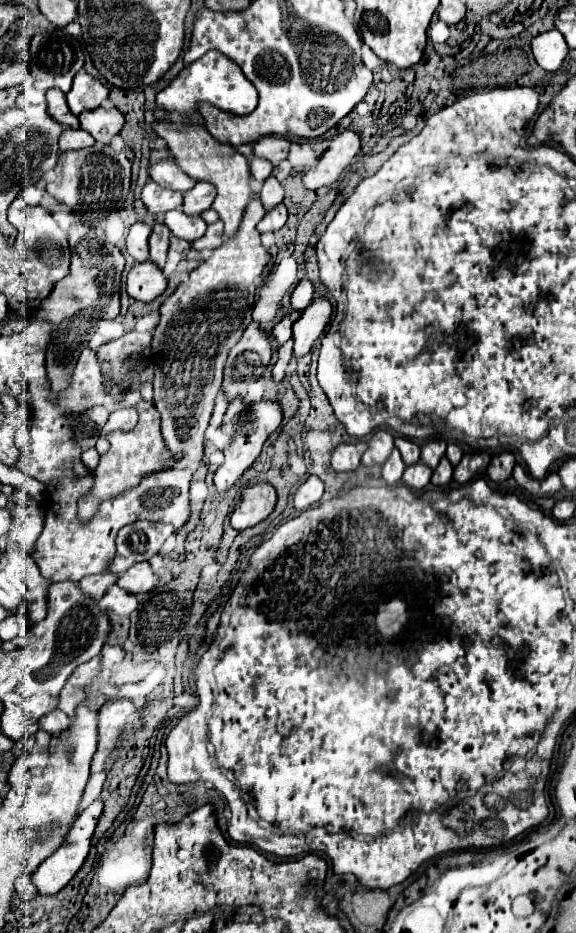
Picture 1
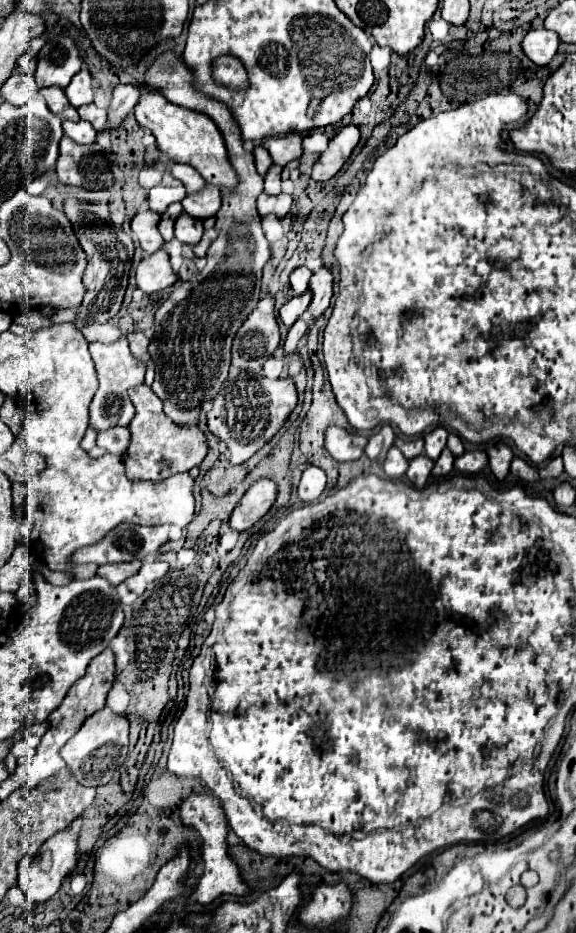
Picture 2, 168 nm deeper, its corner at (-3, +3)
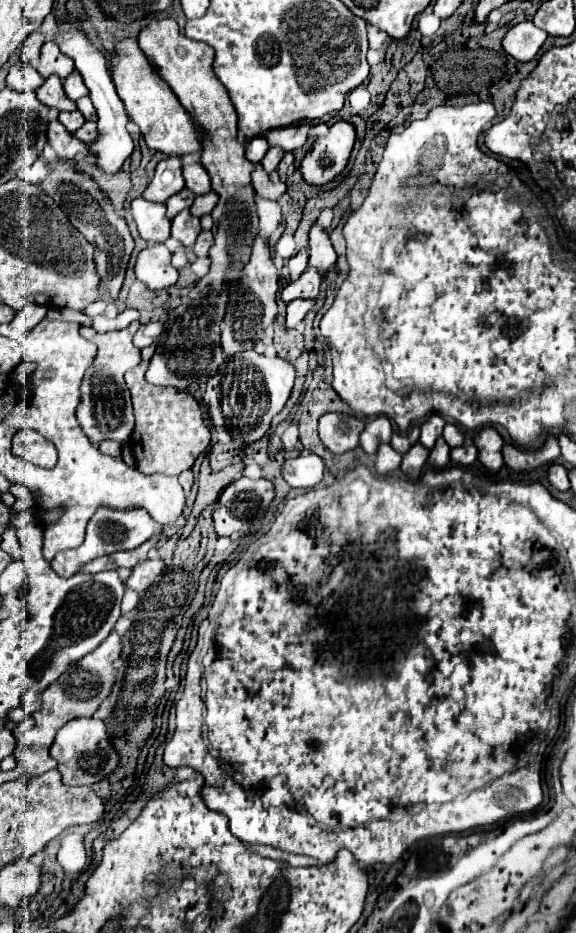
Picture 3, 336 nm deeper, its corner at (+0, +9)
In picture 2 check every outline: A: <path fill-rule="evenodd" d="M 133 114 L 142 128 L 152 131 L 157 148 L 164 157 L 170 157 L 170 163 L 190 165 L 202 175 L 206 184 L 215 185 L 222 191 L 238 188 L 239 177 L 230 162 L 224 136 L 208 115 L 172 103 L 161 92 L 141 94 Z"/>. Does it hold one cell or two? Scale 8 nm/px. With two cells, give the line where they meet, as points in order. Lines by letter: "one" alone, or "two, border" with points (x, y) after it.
A: one

